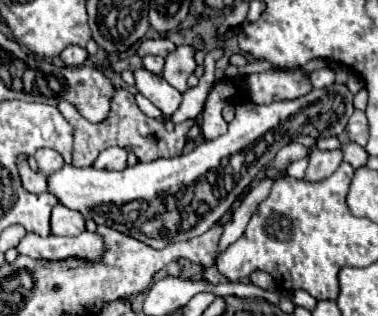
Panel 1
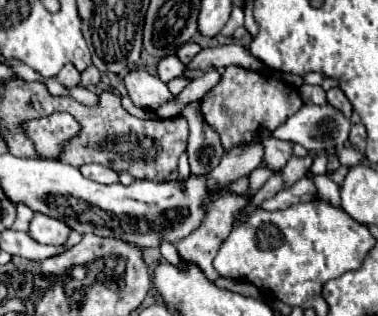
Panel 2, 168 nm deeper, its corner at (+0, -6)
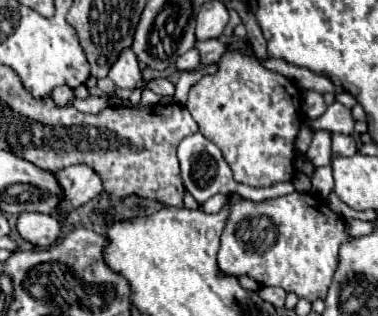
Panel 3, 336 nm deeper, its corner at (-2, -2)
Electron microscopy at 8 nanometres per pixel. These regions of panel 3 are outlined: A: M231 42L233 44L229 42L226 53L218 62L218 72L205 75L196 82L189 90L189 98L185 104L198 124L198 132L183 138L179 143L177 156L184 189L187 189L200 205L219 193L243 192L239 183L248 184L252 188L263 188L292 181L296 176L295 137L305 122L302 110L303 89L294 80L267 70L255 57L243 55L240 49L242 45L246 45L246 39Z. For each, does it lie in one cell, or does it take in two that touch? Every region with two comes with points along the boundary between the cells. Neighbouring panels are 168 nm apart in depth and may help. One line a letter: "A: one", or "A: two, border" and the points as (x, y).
A: two, border (198, 132), (202, 133), (218, 147), (231, 170), (232, 177), (238, 183)

